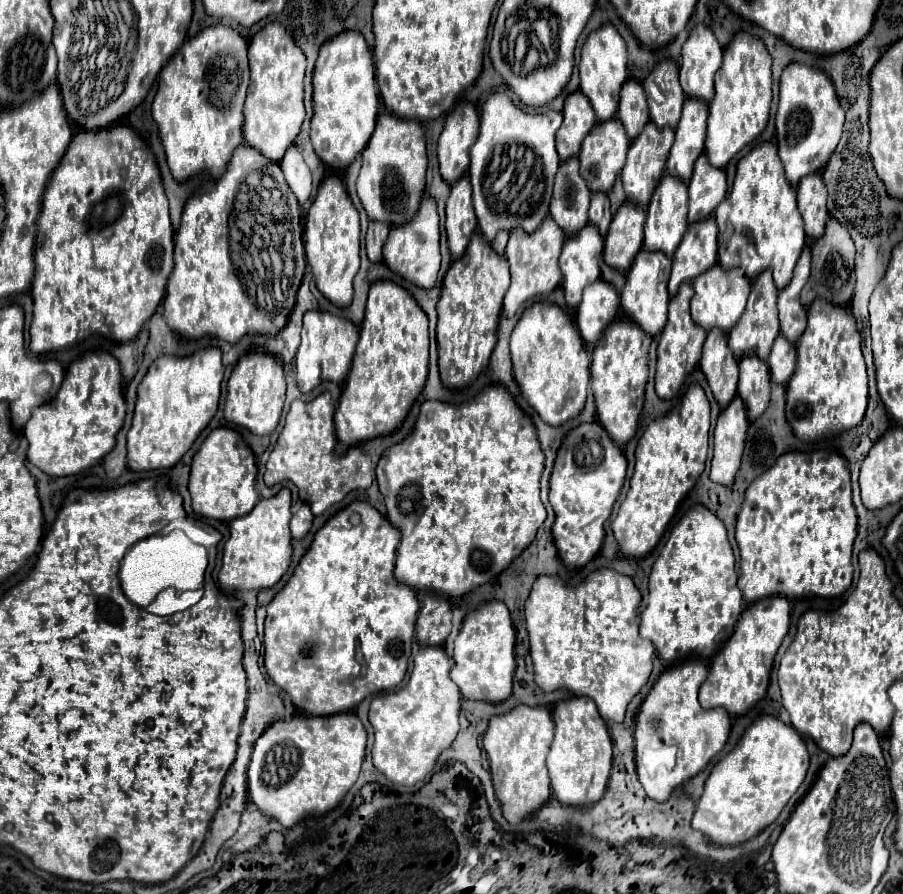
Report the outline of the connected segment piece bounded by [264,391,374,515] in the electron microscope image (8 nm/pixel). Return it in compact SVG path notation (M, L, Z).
M320 393L312 401L292 401L286 415L286 425L266 463L266 485L272 487L280 481L292 481L298 487L302 503L312 507L314 515L322 515L328 507L342 501L354 489L368 489L374 481L370 455L360 447L350 447L344 455L336 455L334 445L336 431L330 393Z

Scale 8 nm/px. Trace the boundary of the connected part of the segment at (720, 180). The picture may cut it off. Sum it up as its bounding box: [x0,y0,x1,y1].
[688,153,726,223]

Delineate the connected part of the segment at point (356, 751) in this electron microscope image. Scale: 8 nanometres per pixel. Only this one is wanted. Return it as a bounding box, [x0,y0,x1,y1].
[248,713,366,827]

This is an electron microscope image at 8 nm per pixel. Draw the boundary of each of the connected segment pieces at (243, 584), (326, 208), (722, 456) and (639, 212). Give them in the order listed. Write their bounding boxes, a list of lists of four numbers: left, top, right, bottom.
[[218,489,292,591],[304,177,360,307],[710,397,748,487],[604,203,644,271]]

